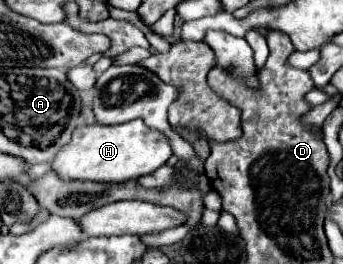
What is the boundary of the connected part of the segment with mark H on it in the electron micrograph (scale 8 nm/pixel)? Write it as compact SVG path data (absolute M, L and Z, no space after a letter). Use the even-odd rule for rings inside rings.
M134 119L122 125L80 125L74 129L72 139L54 157L54 171L62 179L86 179L100 183L122 183L148 175L174 155L170 141L160 131L146 127L142 119Z

